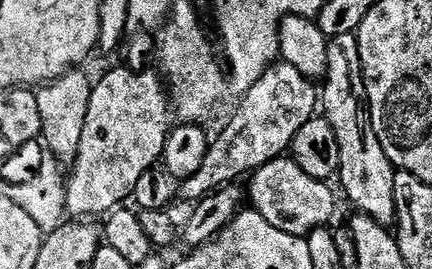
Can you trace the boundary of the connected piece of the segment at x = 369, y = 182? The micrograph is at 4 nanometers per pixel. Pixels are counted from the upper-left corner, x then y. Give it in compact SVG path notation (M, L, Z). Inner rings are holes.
M340 34L329 37L329 41L328 70L320 88L320 112L331 123L336 142L339 143L337 179L342 179L342 188L347 198L358 207L355 209L361 215L370 216L378 224L393 225L396 220L396 169L388 154L384 154L384 146L380 146L376 130L372 130L357 35Z

